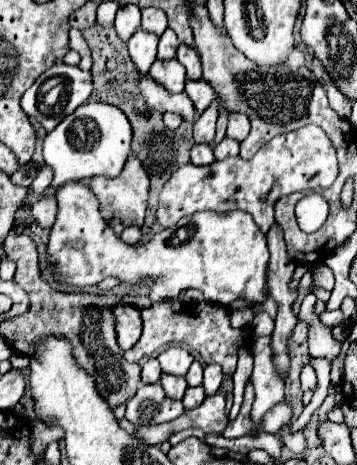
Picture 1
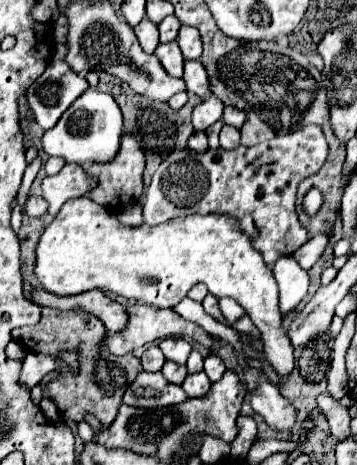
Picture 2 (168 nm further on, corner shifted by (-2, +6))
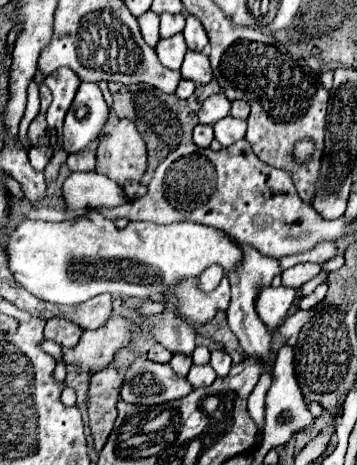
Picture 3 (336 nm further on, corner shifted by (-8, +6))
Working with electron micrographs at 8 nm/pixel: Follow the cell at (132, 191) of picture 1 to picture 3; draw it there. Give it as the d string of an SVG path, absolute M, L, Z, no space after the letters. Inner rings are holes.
M118 120L96 152L96 172L124 186L126 182L140 182L148 166L146 144L130 120Z

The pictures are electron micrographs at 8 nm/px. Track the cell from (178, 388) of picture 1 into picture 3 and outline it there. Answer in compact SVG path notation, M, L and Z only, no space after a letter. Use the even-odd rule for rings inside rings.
M176 354L176 356L172 356L170 366L172 366L172 370L174 370L178 376L184 378L184 376L190 372L190 368L192 368L192 358L190 358L190 356L180 356L180 354Z

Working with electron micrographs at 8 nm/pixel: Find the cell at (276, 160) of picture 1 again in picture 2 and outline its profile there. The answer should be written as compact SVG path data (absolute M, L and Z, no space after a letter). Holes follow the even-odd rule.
M314 124L276 136L272 140L266 140L262 144L256 144L252 148L238 146L232 150L206 150L206 152L172 152L154 172L152 182L146 190L144 202L142 202L142 214L146 224L162 224L166 220L172 220L176 216L188 216L188 214L228 214L238 220L238 226L242 232L248 232L252 238L254 248L262 254L266 264L274 264L278 256L290 256L300 246L308 242L306 228L298 222L298 214L294 210L296 202L296 186L300 180L304 180L310 174L316 174L328 156L328 144L322 134L322 130Z

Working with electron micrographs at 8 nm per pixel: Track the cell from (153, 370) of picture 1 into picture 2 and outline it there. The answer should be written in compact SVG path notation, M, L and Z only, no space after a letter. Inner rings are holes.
M150 346L144 354L142 354L142 358L140 358L140 362L142 362L142 368L146 370L146 372L160 372L162 370L162 366L164 366L164 354L162 354L162 350L158 348L158 346Z

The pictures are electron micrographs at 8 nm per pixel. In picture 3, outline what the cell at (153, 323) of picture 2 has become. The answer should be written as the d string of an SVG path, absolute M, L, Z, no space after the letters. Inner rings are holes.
M112 316L104 328L84 330L80 342L72 348L64 348L62 358L58 358L56 364L74 366L78 372L104 370L114 360L114 354L130 342L132 334L134 324L130 320Z

